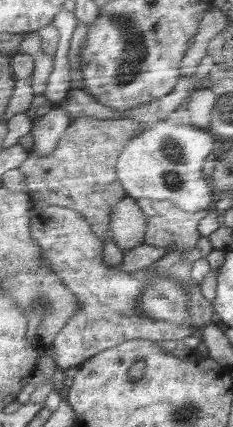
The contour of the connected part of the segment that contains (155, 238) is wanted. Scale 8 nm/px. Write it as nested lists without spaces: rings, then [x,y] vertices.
[[[136,199],[148,217],[148,233],[145,244],[172,246],[171,251],[189,250],[197,244],[197,226],[205,218],[211,206],[197,212],[178,208],[171,200]]]

